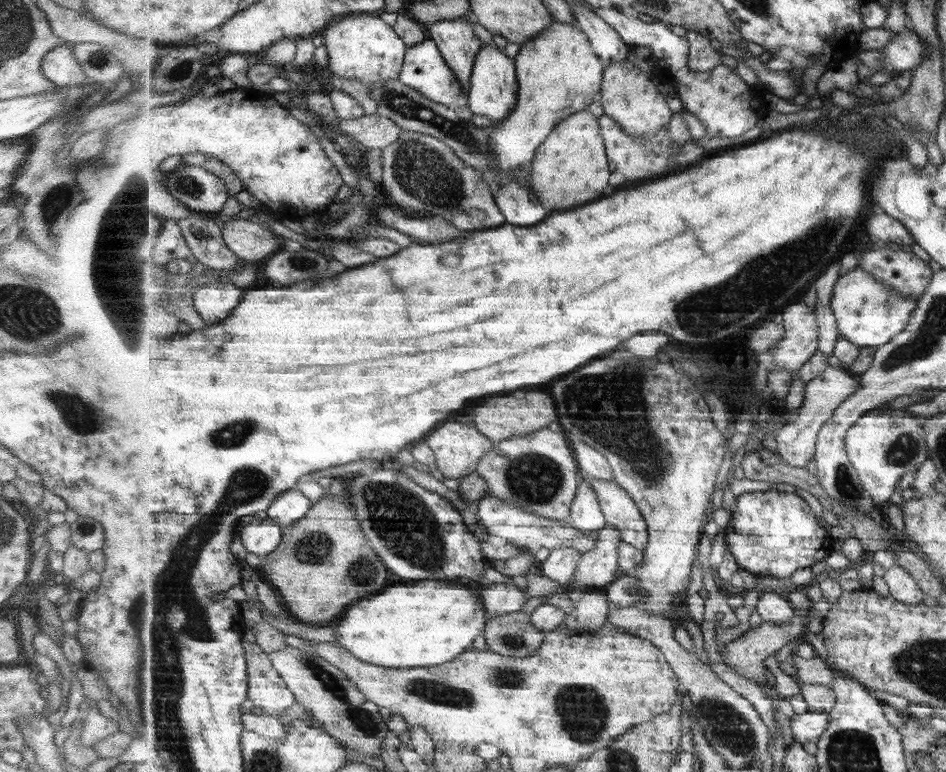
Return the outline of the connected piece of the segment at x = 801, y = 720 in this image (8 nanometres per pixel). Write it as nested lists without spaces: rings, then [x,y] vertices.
[[[811,712],[796,714],[791,718],[790,728],[793,738],[801,744],[819,742],[830,725],[830,713]]]

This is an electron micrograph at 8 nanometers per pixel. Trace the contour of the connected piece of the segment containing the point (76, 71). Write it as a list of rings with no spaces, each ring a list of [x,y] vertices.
[[[67,44],[55,46],[41,57],[41,74],[57,87],[78,88],[88,83]]]

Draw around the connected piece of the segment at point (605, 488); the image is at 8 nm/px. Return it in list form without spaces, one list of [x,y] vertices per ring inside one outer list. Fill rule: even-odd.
[[[593,480],[606,521],[621,531],[624,542],[645,551],[649,543],[648,524],[634,498],[621,484]]]

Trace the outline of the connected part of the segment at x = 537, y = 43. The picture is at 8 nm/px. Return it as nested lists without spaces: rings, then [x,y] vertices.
[[[555,21],[521,45],[514,60],[520,84],[516,110],[504,122],[489,127],[494,177],[487,177],[487,180],[495,190],[501,183],[514,181],[514,172],[518,168],[531,164],[537,149],[562,120],[588,110],[595,102],[595,96],[602,91],[607,68],[583,29],[563,21]]]

